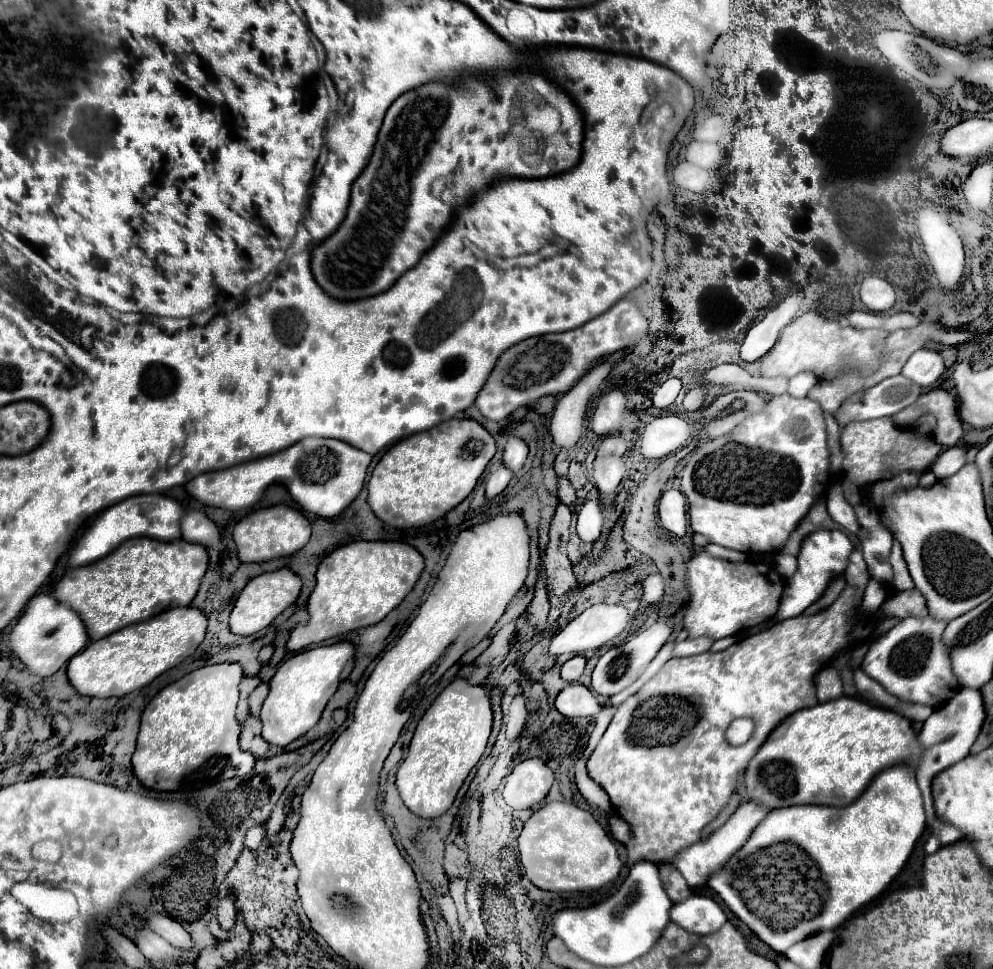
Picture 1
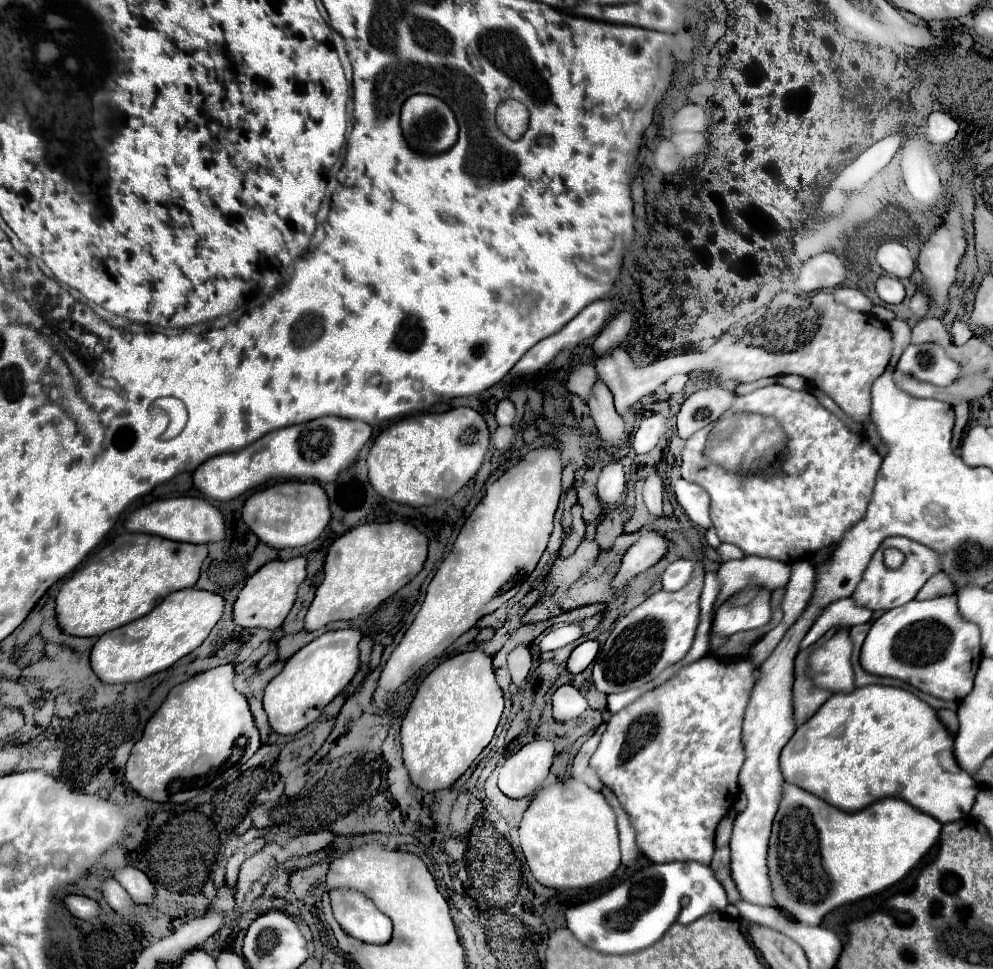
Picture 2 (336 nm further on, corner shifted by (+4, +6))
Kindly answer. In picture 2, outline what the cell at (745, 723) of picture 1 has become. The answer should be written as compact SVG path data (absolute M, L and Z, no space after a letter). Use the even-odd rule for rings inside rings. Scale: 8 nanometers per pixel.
M772 652L772 656L760 666L762 678L752 690L744 728L742 742L746 750L746 762L740 772L740 788L748 796L748 806L734 820L734 832L730 840L732 850L732 878L742 898L750 904L774 906L772 898L772 882L768 876L768 840L772 830L772 820L778 810L778 802L782 796L782 772L780 772L780 752L784 744L796 732L794 708L792 708L792 682L794 682L794 660L788 660L786 652Z

